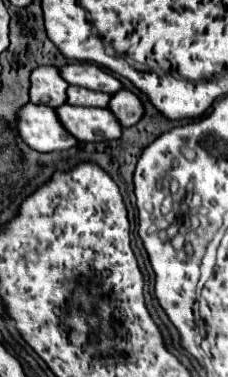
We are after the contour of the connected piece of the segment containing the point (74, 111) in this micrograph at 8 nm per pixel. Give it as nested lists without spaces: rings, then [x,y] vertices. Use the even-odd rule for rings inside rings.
[[[63,104],[57,108],[61,124],[81,142],[103,142],[117,140],[123,134],[121,124],[109,108],[77,108]]]

